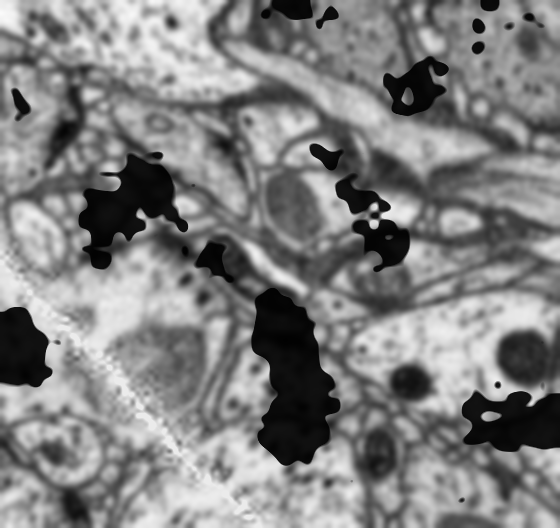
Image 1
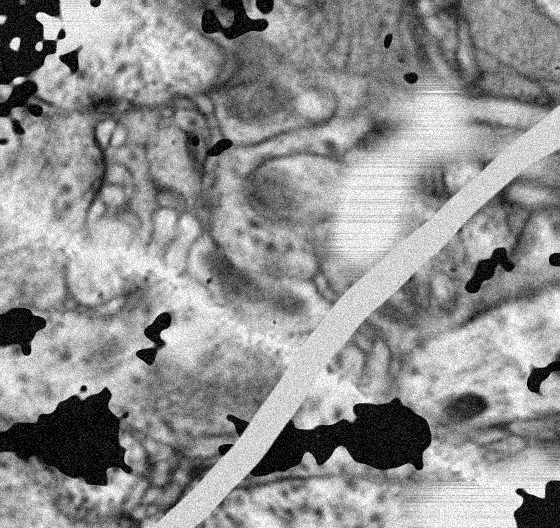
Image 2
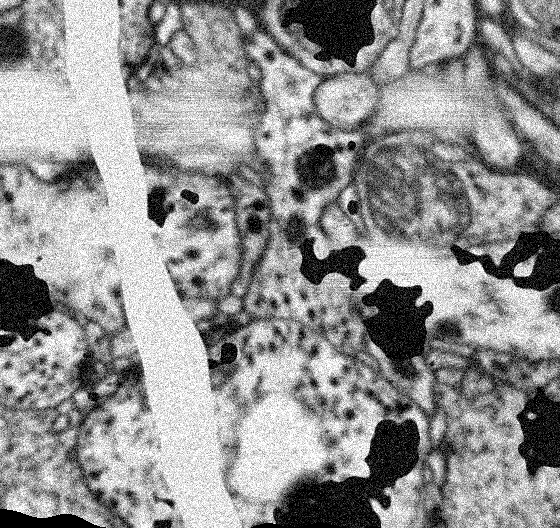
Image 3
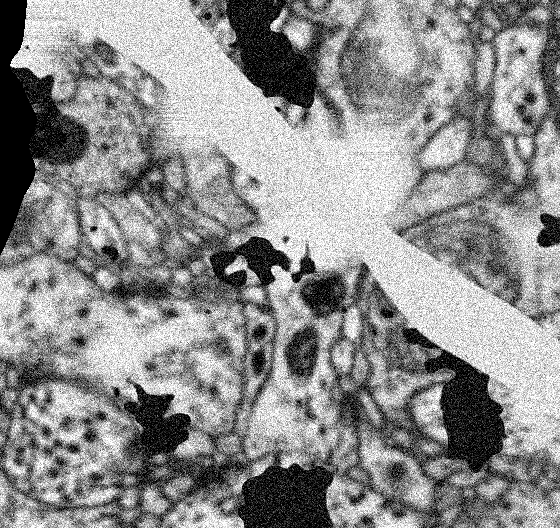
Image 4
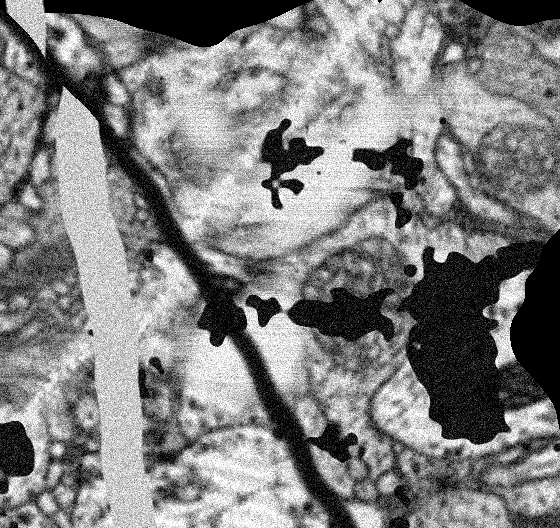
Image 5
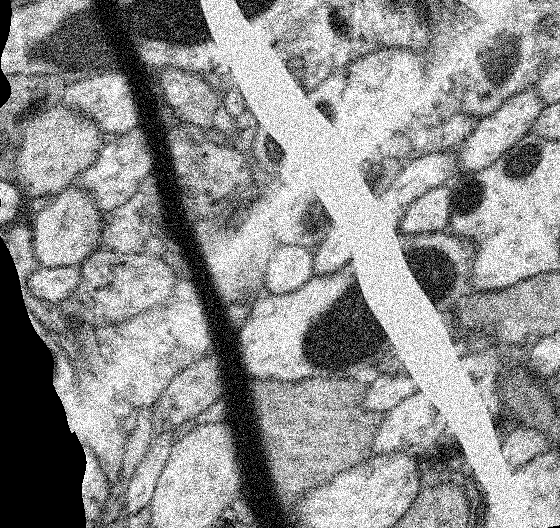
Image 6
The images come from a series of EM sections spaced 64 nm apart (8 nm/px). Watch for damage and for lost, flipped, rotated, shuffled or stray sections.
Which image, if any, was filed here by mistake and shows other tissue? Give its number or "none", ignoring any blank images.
6

